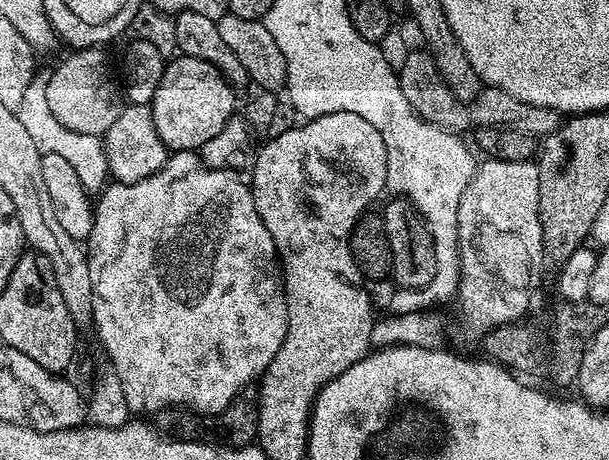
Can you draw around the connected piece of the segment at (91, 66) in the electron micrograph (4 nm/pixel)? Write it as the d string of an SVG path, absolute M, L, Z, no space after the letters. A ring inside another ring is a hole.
M103 46L98 47L81 47L73 50L73 55L68 55L60 64L52 67L53 77L46 87L47 103L50 104L51 112L54 113L55 120L60 125L64 125L66 129L74 130L75 133L92 134L104 136L110 129L110 125L114 125L114 121L118 121L118 113L122 106L122 87L112 76L112 63L108 60L108 55Z

